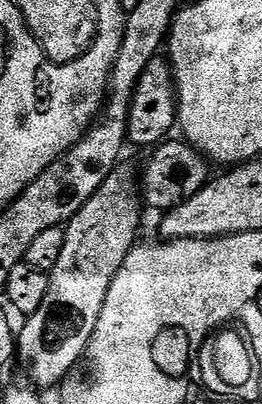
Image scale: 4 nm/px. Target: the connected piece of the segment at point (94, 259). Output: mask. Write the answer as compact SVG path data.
M126 165L117 166L106 182L72 217L65 226L65 246L62 247L61 256L48 276L46 296L34 315L27 318L17 334L17 358L22 363L28 377L27 380L37 388L57 385L68 375L66 374L79 360L83 360L87 352L94 328L98 323L98 316L105 305L106 293L114 275L121 269L126 255L135 248L138 238L138 227L142 215L142 193L138 175Z

